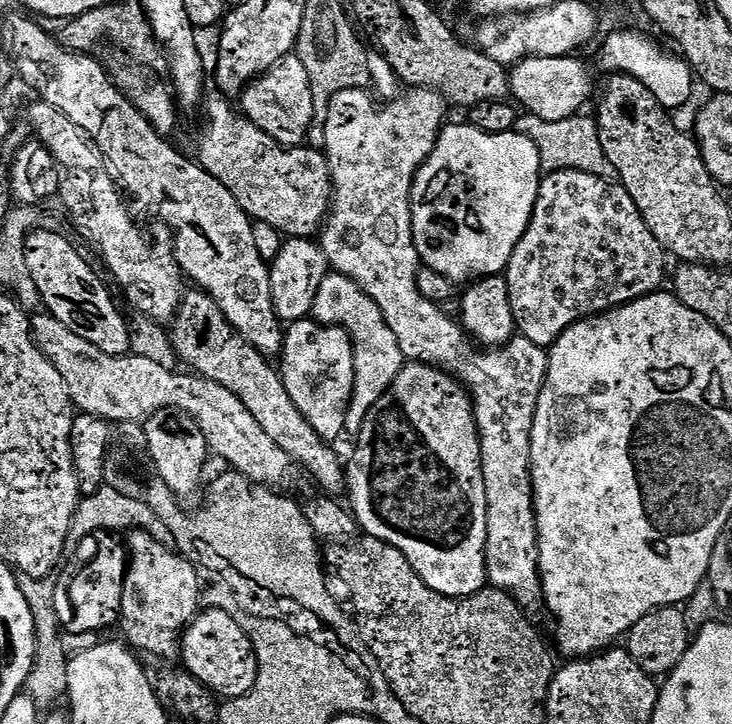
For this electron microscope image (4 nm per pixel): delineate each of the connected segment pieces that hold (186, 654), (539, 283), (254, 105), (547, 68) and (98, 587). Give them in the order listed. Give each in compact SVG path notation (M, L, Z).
M209 607L203 609L184 630L180 645L183 669L198 678L213 695L227 700L242 697L252 691L258 668L251 640L225 611Z
M573 168L561 172L549 172L541 179L536 202L528 228L522 234L518 246L514 246L514 254L506 269L510 290L510 310L514 314L516 332L519 335L534 342L539 348L547 350L571 324L586 320L590 316L599 316L601 312L609 312L611 308L621 308L622 305L643 296L650 296L663 285L660 283L664 280L664 260L666 261L664 247L658 242L658 238L654 238L654 234L650 234L650 226L646 226L642 214L638 214L638 206L634 206L634 198L630 198L628 191L615 179L595 176L593 172L579 172Z
M293 54L280 60L271 70L252 81L242 93L243 100L243 115L250 122L254 122L254 126L270 134L270 138L274 138L277 145L295 148L307 141L314 118L314 98L310 74L306 74L306 66L302 66L299 55Z
M559 56L558 58L524 59L513 65L509 73L509 91L515 103L529 115L547 121L564 121L577 115L590 98L594 82L589 68L578 56Z
M101 531L95 537L96 552L92 559L81 568L80 573L70 582L68 608L72 612L72 622L80 635L88 636L91 632L100 632L103 628L115 625L122 612L122 594L124 579L128 573L129 553L119 535L111 531Z

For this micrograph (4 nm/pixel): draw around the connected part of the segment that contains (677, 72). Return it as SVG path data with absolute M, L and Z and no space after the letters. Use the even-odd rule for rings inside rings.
M618 30L605 40L600 50L600 66L605 73L630 76L642 82L669 112L682 107L696 87L695 75L683 57L662 50L648 37L632 30Z

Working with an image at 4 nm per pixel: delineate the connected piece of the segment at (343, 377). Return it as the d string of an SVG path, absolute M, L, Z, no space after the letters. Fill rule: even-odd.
M311 318L291 321L284 334L284 350L278 357L278 371L290 402L302 410L302 418L314 426L323 440L336 442L345 435L346 414L354 390L354 350L345 328L320 324Z

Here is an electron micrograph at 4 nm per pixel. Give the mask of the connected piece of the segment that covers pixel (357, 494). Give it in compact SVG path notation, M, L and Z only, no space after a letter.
M405 363L404 369L394 378L390 390L374 402L374 406L366 414L360 431L355 437L356 449L352 452L352 461L346 464L346 497L350 503L350 511L356 517L356 522L365 533L406 554L406 562L414 566L418 578L443 596L463 598L473 596L476 592L483 592L488 584L486 570L486 486L482 478L482 462L480 461L480 432L476 428L476 415L472 409L472 401L459 380L449 372L443 372L432 364Z

